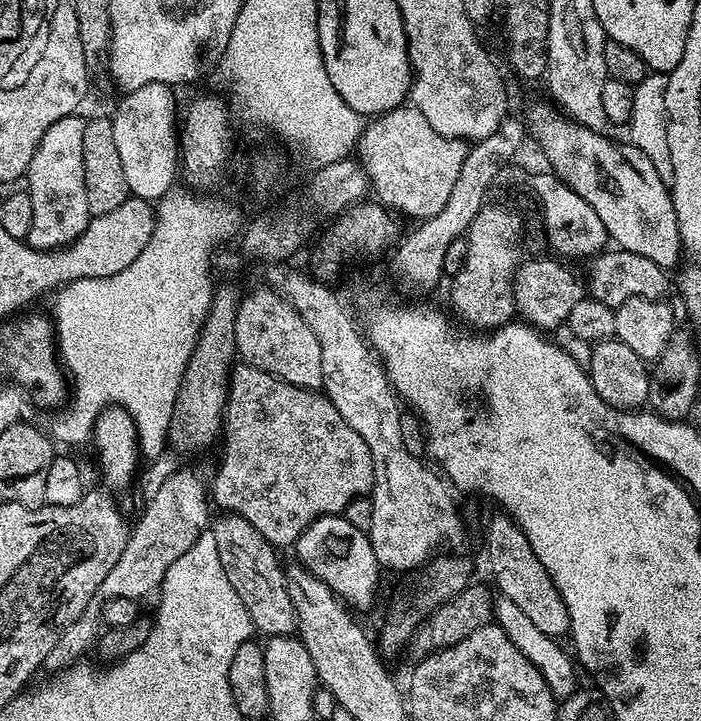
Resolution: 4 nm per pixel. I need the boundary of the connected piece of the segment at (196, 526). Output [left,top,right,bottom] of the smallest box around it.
[46,466,210,670]

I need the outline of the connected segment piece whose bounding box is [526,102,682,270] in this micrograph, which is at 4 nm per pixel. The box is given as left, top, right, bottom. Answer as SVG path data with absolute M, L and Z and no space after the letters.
M551 102L536 104L529 110L526 128L531 139L532 136L536 139L541 154L548 159L548 164L552 167L549 169L554 175L563 184L568 184L574 194L578 194L578 198L586 198L586 203L598 213L598 218L602 218L602 226L606 226L608 239L617 249L630 254L642 254L642 258L650 258L650 262L665 270L672 270L672 267L675 269L681 263L680 231L669 185L658 178L658 170L654 170L650 158L646 158L642 150L638 150L630 142L616 145L614 141L604 137L603 131L574 122Z

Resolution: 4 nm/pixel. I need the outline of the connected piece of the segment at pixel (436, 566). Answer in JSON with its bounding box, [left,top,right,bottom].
[378,554,473,657]

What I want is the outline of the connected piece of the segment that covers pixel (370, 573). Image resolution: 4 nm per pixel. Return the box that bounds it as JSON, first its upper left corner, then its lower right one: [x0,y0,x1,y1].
[295,514,382,608]

